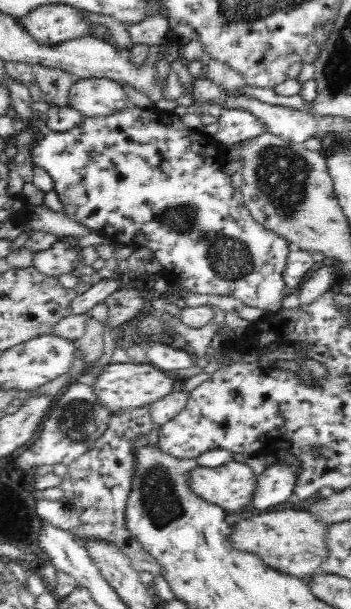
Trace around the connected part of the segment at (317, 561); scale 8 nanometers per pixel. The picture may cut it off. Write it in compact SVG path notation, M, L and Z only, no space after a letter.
M279 509L261 512L248 519L241 519L233 525L229 543L235 549L255 553L263 559L263 563L281 573L294 577L313 576L327 558L327 524L315 517L311 511L299 509Z

